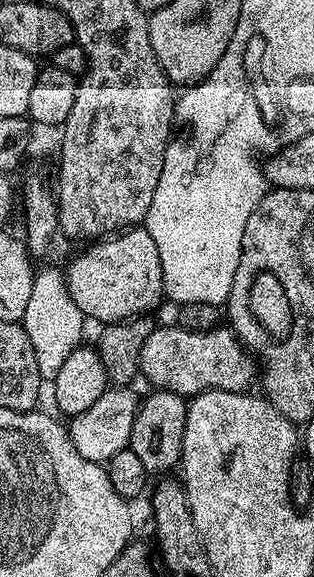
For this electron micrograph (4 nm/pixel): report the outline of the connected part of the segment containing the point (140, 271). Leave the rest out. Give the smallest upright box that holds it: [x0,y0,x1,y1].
[66,228,162,323]

